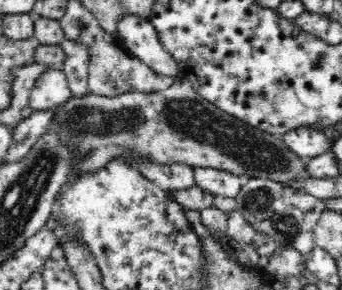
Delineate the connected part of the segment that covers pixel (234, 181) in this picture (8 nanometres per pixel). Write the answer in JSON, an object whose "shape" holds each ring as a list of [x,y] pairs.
{"shape":[[[194,167],[194,177],[199,188],[203,188],[205,192],[216,194],[217,197],[235,198],[243,186],[240,176],[214,168]]]}

